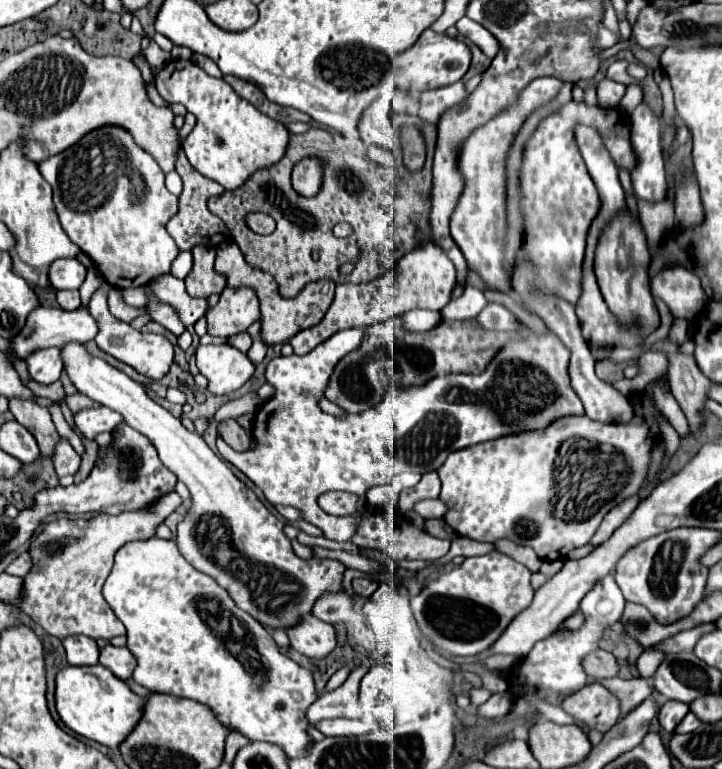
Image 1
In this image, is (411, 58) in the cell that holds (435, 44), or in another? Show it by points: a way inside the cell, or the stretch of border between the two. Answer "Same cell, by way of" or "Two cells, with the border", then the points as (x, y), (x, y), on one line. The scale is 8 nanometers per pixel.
Same cell, by way of (423, 52)

